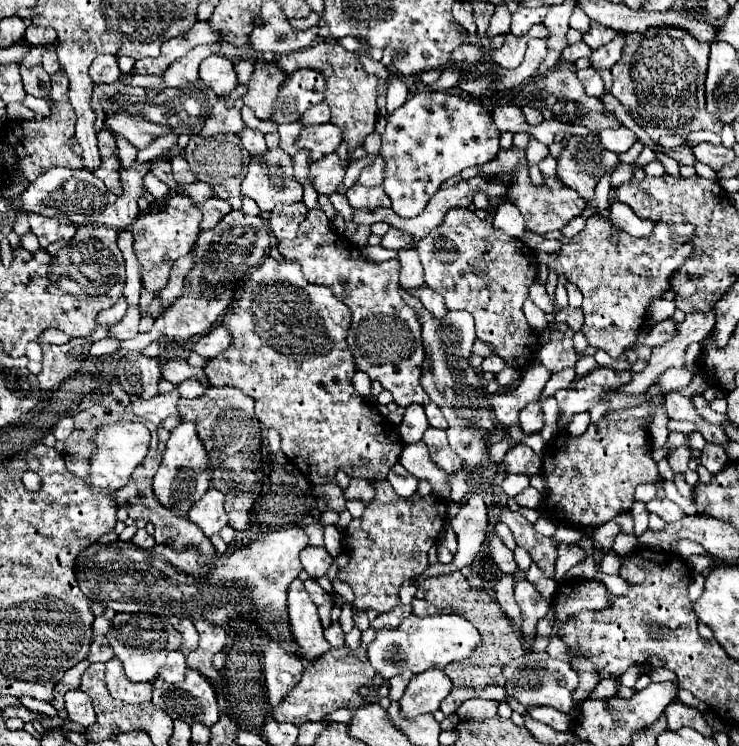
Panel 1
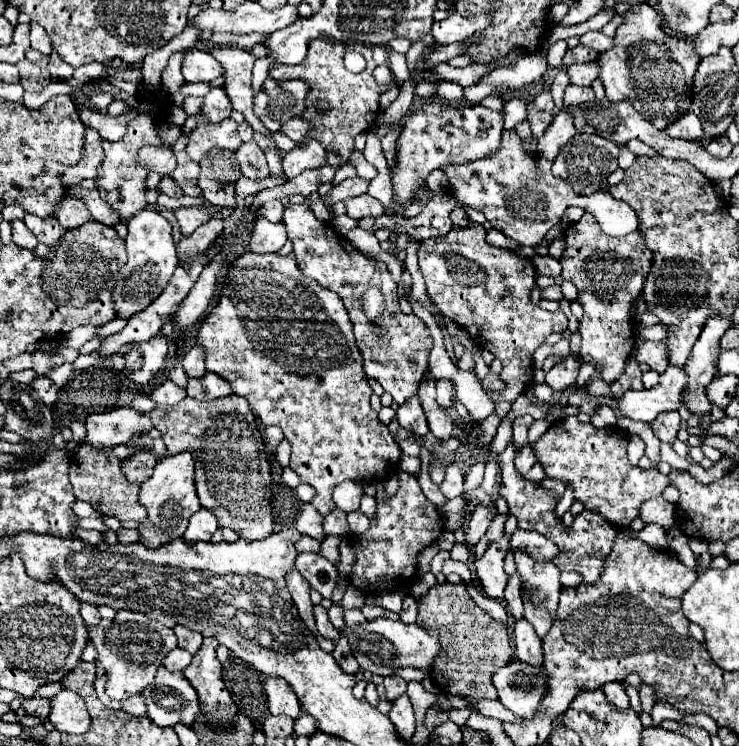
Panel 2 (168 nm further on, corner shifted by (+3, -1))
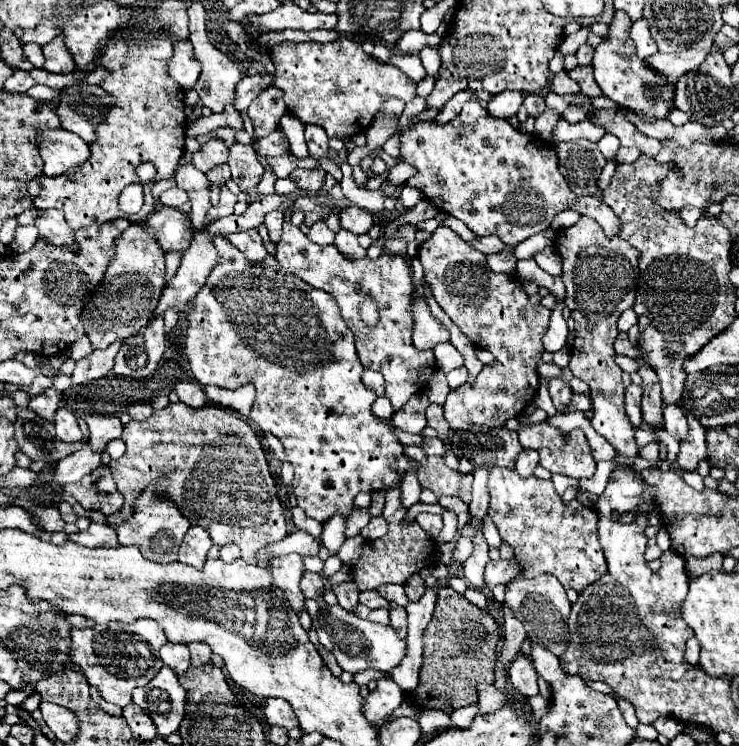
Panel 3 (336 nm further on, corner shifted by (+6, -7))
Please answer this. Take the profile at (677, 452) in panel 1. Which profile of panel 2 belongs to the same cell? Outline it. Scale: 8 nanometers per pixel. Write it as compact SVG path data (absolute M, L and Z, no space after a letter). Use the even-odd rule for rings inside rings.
M677 411L661 413L661 415L657 415L655 421L651 423L653 433L655 433L663 443L673 443L673 441L675 441L677 431L679 431L679 425L681 425L681 417L679 417Z

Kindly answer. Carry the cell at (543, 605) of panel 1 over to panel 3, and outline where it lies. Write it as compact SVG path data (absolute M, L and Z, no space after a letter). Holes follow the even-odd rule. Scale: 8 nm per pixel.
M522 651L512 661L512 665L508 669L508 677L510 677L510 683L514 685L514 689L520 695L524 695L524 697L538 695L538 683L536 683L538 675L536 675L536 669L534 669L532 661Z

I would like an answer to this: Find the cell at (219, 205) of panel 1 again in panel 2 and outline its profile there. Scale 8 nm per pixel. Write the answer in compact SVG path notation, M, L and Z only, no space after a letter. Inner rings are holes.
M183 207L183 209L175 211L175 217L179 221L181 233L185 237L189 237L199 225L203 225L211 219L211 213L207 207Z

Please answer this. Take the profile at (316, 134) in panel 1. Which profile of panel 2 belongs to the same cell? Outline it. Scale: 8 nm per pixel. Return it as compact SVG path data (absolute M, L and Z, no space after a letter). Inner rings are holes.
M309 141L307 147L295 147L291 153L283 155L283 169L289 179L297 177L301 171L319 169L319 165L325 165L325 149L319 141Z

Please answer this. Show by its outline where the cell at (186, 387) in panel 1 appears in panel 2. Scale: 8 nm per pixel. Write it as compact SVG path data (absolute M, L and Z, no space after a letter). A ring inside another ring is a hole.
M165 381L165 383L159 385L157 389L153 389L153 393L151 393L151 401L157 403L157 405L163 405L163 407L175 405L175 403L179 403L183 397L187 397L185 389L177 387L177 385L171 383L171 381Z

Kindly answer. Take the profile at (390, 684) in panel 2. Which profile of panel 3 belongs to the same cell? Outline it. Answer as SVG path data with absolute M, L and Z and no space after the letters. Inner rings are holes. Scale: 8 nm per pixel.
M380 679L378 687L366 697L364 717L370 723L384 721L392 715L392 711L402 703L402 691L392 679Z

